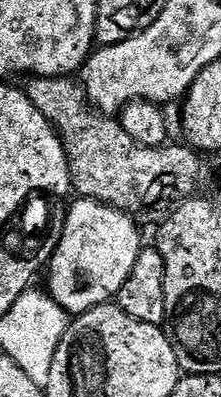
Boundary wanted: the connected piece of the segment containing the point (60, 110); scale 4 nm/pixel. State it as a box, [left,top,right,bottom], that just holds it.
[25,77,198,221]

